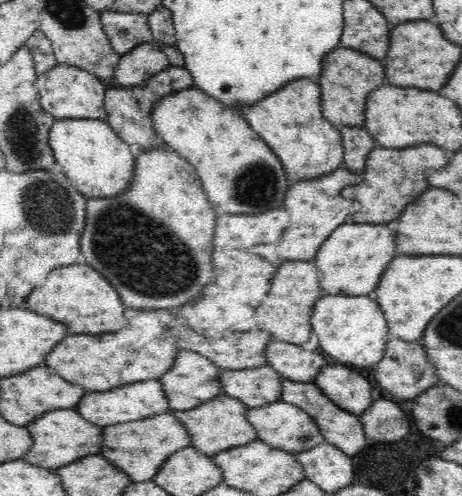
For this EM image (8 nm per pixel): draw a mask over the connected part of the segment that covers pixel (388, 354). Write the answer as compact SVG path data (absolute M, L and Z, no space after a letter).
M393 334L387 338L384 356L373 367L372 374L374 374L374 380L378 382L378 386L383 388L385 395L398 396L398 398L407 400L412 400L423 390L440 384L433 362L428 360L422 344L419 341L400 340Z

